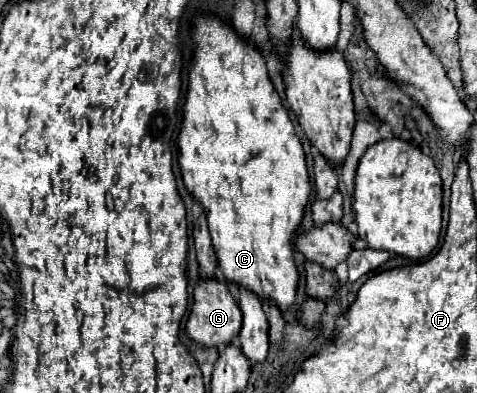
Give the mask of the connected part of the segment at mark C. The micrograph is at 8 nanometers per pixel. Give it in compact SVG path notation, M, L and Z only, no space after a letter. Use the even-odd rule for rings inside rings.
M195 19L193 39L197 41L197 49L189 71L183 125L177 139L179 167L187 191L201 203L207 215L213 249L217 253L217 263L225 281L243 287L239 289L239 307L243 311L243 327L239 333L241 351L251 363L263 363L269 353L269 325L267 315L261 309L261 301L273 301L279 309L289 311L295 307L295 295L299 287L293 239L301 227L311 195L305 151L287 109L269 81L265 59L257 47L249 39L241 39L219 19Z

